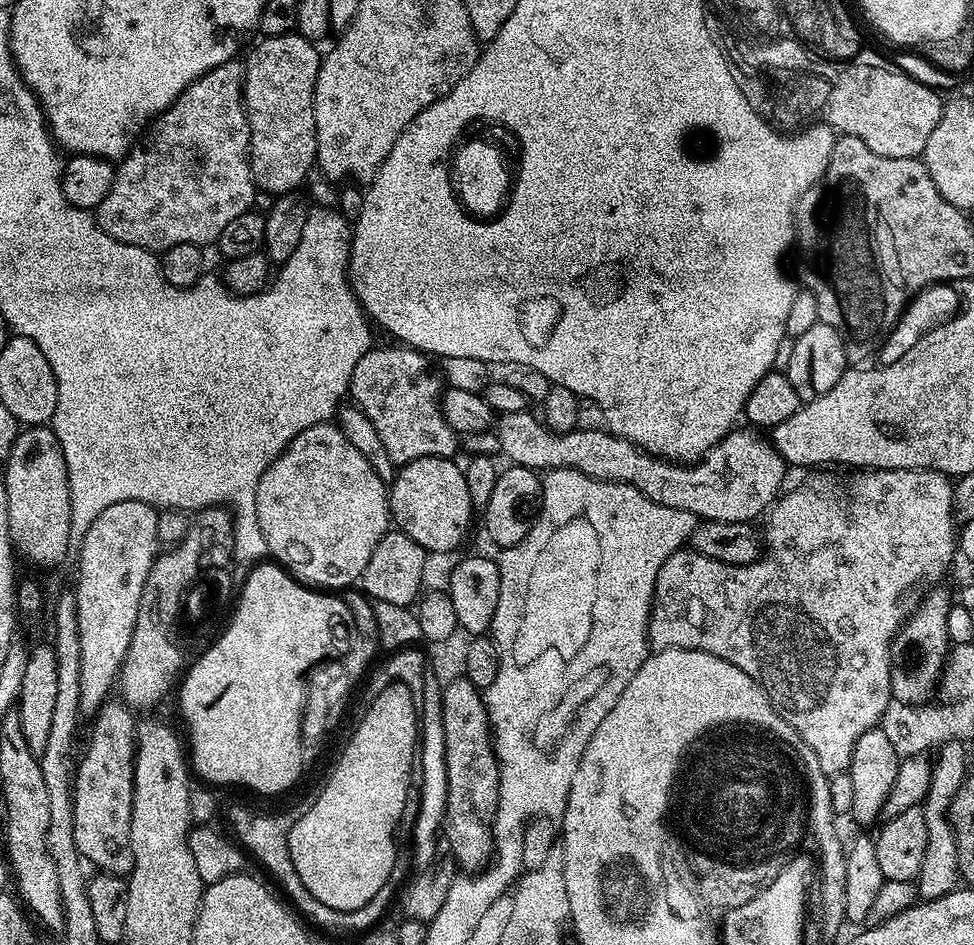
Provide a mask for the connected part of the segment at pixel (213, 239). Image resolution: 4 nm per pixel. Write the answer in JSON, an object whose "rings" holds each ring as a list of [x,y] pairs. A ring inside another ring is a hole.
{"rings":[[[239,59],[228,60],[222,66],[202,74],[195,80],[187,90],[177,98],[174,103],[161,112],[155,120],[149,123],[148,127],[143,129],[142,135],[133,144],[132,149],[128,151],[127,156],[119,161],[116,168],[116,177],[110,186],[110,194],[102,198],[102,202],[94,209],[96,221],[110,234],[110,238],[118,238],[118,242],[126,242],[130,246],[142,246],[148,252],[162,253],[170,246],[178,246],[182,242],[190,242],[201,246],[215,245],[220,239],[222,230],[234,222],[242,214],[253,211],[252,204],[258,197],[256,178],[252,174],[252,162],[250,159],[250,130],[248,129],[248,116],[244,113],[244,64]]]}

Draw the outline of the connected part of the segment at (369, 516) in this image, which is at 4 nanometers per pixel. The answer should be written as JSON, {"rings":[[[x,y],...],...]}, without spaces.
{"rings":[[[335,423],[302,430],[262,474],[256,487],[258,526],[266,538],[268,556],[305,585],[320,590],[344,590],[355,585],[370,562],[370,554],[374,554],[374,546],[390,531],[388,494],[382,478],[374,474],[374,466],[346,442]]]}

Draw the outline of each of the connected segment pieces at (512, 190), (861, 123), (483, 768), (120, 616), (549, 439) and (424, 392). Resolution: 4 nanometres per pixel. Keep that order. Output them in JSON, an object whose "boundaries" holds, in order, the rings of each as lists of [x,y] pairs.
{"boundaries":[[[[480,122],[456,128],[456,136],[448,140],[448,148],[442,158],[448,196],[452,196],[456,212],[460,212],[468,224],[480,224],[480,228],[500,224],[500,220],[512,212],[512,200],[516,200],[516,188],[520,188],[520,172],[524,172],[524,160],[517,145],[511,139],[488,140],[484,128]]],[[[872,56],[869,60],[856,58],[847,65],[848,69],[837,78],[831,81],[828,89],[828,97],[824,99],[822,109],[823,123],[837,133],[846,136],[857,136],[874,150],[874,154],[882,154],[886,158],[916,158],[921,155],[929,140],[934,126],[938,126],[938,118],[942,114],[945,101],[928,84],[899,72],[888,60],[880,56]]],[[[466,678],[443,685],[442,726],[446,746],[448,801],[444,811],[442,836],[448,839],[447,851],[456,857],[465,873],[475,874],[491,861],[494,855],[492,823],[498,806],[500,764],[492,746],[492,729],[488,722],[488,707],[484,705],[481,689]]],[[[141,500],[114,502],[94,518],[90,530],[79,541],[80,569],[76,572],[76,605],[78,606],[78,646],[82,649],[80,675],[80,711],[95,713],[109,699],[108,691],[118,684],[142,590],[158,555],[158,512]]],[[[528,410],[518,414],[501,413],[495,423],[494,431],[499,438],[501,455],[505,455],[509,463],[535,472],[572,468],[595,480],[629,484],[642,490],[646,498],[662,506],[674,506],[674,510],[690,510],[690,514],[700,520],[743,524],[755,521],[759,512],[767,513],[773,507],[785,487],[786,465],[783,458],[771,439],[764,437],[763,440],[759,431],[748,426],[729,432],[705,456],[685,466],[680,462],[662,460],[659,456],[649,456],[647,452],[628,444],[621,436],[602,428],[552,432],[539,417],[534,418],[530,413]]],[[[392,346],[396,348],[369,348],[362,358],[358,358],[358,366],[354,366],[354,374],[348,383],[348,390],[355,407],[370,418],[380,441],[386,445],[386,454],[397,466],[414,462],[418,458],[452,458],[458,452],[458,433],[446,422],[444,412],[440,409],[442,399],[442,376],[437,365],[423,352],[407,346]]]]}

